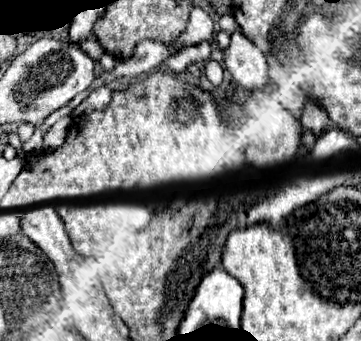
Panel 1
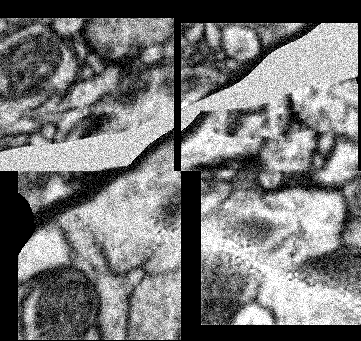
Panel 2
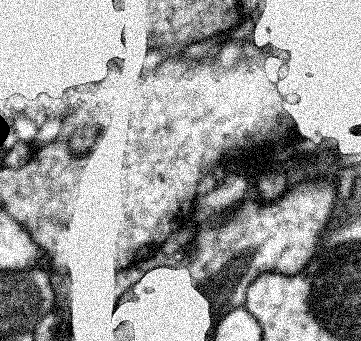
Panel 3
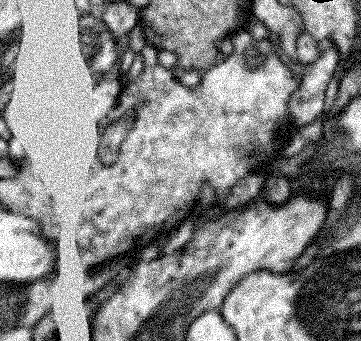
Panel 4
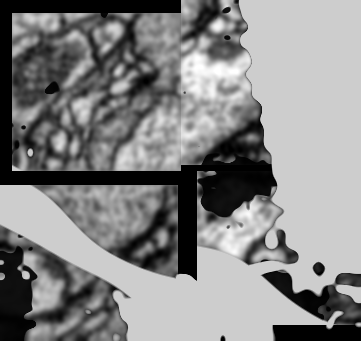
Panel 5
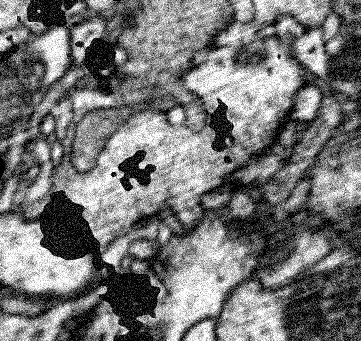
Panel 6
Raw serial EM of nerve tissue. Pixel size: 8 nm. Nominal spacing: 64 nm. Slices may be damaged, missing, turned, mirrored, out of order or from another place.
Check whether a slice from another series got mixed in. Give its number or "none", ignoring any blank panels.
none

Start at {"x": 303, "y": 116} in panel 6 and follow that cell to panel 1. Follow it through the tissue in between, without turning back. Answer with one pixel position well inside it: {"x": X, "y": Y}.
{"x": 279, "y": 138}

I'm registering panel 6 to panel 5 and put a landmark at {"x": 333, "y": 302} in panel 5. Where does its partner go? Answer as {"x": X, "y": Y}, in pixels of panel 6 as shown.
{"x": 316, "y": 322}

